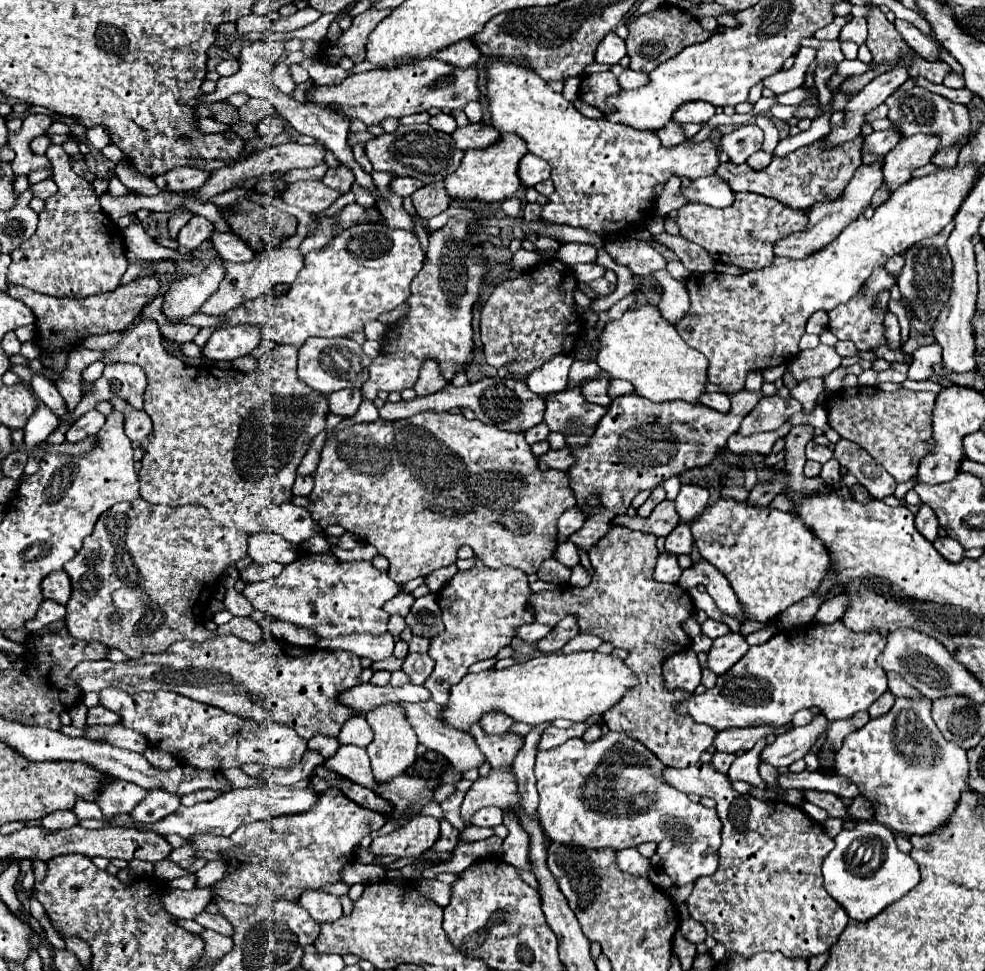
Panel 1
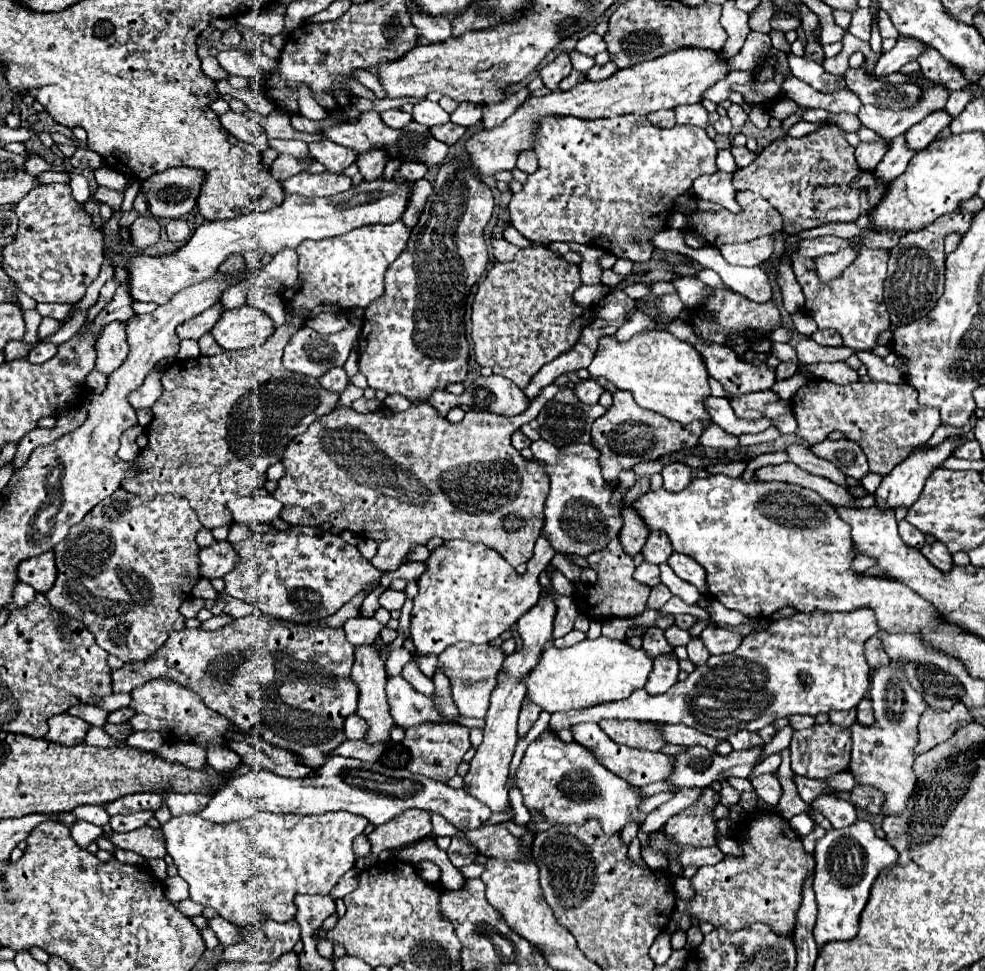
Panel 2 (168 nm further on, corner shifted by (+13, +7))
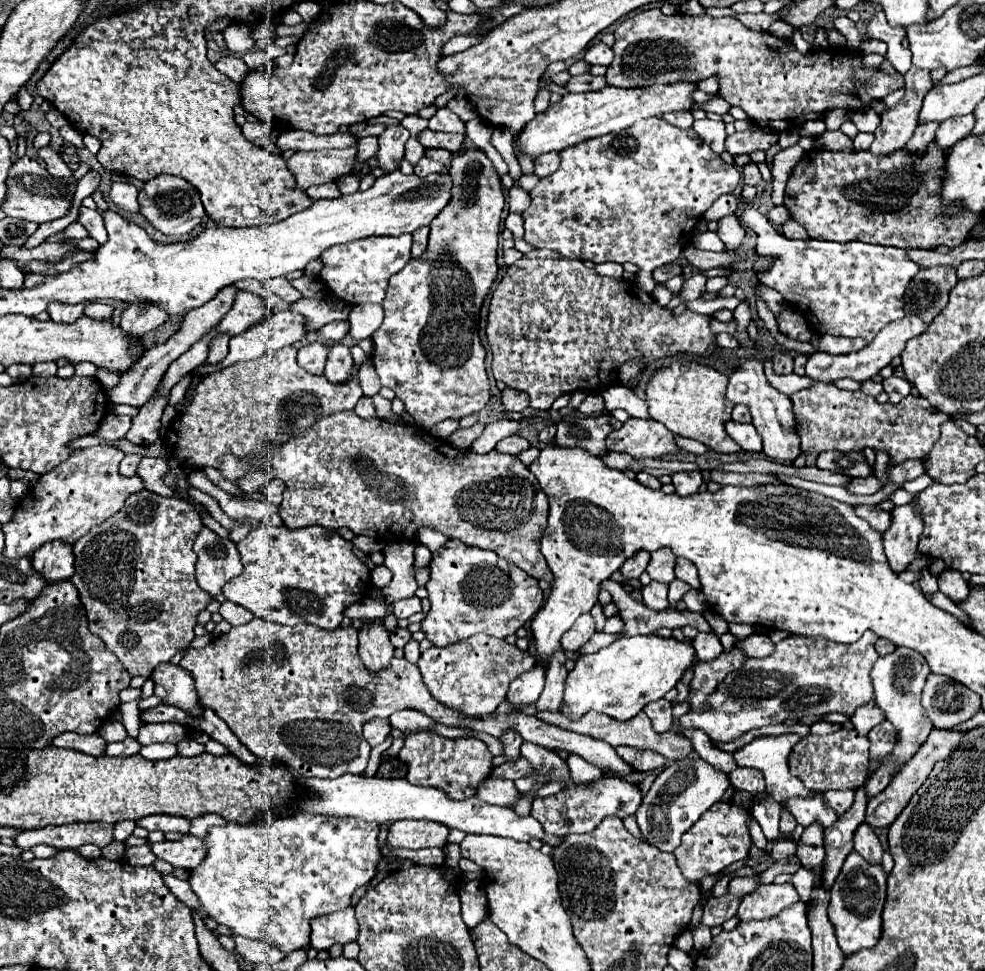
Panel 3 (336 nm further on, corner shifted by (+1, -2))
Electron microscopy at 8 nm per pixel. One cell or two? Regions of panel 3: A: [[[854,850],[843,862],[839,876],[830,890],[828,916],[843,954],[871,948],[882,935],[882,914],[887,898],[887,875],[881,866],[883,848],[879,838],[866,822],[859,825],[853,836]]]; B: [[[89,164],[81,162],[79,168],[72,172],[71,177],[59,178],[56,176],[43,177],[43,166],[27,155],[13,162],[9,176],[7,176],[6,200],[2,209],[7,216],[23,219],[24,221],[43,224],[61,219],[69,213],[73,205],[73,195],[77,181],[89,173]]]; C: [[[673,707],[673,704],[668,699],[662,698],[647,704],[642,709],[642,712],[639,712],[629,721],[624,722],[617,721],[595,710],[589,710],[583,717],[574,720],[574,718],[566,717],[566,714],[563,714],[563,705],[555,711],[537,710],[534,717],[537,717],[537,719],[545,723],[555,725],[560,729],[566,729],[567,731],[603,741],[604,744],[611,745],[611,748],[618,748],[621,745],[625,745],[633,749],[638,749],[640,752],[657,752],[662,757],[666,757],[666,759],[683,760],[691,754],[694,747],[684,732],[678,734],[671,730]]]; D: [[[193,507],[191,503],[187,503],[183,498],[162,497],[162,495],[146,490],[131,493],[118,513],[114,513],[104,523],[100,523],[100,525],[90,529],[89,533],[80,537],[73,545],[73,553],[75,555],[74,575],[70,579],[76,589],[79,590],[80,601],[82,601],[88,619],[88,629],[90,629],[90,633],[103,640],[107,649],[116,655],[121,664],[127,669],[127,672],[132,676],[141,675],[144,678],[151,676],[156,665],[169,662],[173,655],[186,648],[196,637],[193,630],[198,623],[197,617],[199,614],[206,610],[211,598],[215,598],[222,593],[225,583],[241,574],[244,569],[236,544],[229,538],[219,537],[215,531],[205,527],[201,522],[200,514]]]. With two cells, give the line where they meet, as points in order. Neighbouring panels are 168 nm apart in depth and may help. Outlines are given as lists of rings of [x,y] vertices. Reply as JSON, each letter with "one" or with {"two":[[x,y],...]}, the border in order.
{"A":{"two":[[853,850],[868,863],[880,864]]},"B":"one","C":{"two":[[642,712],[646,715],[655,731],[664,732],[671,730]]},"D":{"two":[[204,526],[196,533],[192,545],[196,556],[194,578],[196,584],[211,597]]}}

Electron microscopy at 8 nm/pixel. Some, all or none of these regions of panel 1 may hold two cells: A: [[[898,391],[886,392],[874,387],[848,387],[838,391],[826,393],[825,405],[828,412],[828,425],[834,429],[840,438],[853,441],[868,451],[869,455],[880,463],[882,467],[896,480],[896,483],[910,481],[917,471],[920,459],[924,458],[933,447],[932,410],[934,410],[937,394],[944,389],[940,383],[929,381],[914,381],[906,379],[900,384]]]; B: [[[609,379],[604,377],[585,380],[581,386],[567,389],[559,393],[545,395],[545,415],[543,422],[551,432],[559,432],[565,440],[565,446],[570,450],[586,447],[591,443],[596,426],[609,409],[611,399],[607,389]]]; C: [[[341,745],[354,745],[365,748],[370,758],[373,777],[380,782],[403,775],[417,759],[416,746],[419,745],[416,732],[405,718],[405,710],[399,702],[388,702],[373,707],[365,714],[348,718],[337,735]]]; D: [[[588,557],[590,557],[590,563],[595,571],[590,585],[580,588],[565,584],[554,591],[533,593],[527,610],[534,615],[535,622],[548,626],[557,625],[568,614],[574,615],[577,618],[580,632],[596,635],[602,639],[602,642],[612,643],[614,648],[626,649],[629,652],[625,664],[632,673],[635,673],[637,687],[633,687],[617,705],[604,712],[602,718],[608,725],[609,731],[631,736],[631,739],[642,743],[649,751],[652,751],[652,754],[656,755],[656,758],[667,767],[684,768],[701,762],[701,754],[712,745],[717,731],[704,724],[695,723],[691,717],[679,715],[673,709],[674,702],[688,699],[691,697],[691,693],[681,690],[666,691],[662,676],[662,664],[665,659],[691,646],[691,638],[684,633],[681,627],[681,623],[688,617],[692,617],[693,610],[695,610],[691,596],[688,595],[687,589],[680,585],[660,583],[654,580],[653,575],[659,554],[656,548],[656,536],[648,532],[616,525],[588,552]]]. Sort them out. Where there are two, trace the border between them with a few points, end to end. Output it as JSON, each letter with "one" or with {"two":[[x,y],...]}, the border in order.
{"A":{"two":[[902,388],[917,391],[929,390],[936,395]]},"B":{"two":[[581,386],[581,394],[589,402],[608,407]]},"C":{"two":[[365,714],[365,719],[372,729],[372,740],[364,747]]},"D":"one"}

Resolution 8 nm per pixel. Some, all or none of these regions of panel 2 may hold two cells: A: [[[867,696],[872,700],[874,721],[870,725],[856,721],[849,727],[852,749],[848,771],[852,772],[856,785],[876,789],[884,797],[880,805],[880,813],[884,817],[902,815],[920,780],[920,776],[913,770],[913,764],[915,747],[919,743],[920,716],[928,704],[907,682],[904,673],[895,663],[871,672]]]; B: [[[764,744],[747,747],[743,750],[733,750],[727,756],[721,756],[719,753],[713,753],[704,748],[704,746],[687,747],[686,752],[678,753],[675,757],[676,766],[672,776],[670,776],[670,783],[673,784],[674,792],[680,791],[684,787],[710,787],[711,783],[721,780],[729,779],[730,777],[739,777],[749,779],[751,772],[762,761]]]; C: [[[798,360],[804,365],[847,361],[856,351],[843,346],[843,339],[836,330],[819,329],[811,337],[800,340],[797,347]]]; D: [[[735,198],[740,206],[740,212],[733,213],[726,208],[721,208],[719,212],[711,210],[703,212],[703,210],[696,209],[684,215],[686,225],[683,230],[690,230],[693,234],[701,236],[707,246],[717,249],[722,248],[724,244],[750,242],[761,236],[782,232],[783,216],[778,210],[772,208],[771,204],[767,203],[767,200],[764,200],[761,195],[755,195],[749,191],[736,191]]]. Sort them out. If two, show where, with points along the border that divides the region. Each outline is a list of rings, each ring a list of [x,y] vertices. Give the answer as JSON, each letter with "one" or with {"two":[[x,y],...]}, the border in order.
{"A":"one","B":"one","C":{"two":[[809,337],[812,337],[822,345],[842,345]]},"D":"one"}

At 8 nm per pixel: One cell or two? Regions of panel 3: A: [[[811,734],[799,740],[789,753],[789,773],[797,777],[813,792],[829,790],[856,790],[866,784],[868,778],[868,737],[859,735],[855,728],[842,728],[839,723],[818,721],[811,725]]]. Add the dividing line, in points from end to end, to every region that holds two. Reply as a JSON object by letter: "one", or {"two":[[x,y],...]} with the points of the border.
{"A":{"two":[[841,728],[828,733],[811,734]]}}

